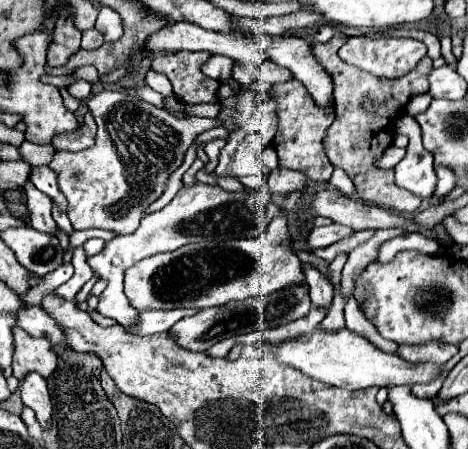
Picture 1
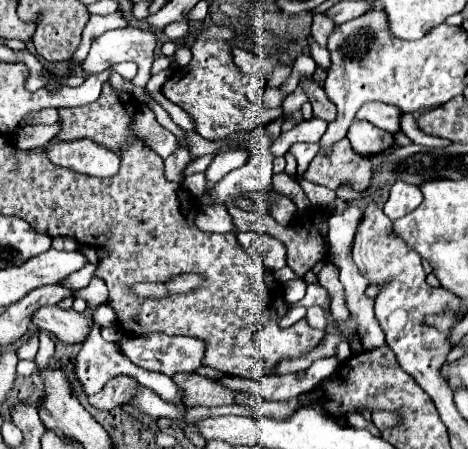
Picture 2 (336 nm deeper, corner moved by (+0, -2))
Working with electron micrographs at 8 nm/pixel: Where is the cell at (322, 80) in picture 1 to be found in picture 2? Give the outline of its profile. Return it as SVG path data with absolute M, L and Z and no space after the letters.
M360 120L352 122L346 138L350 140L352 148L362 156L382 154L388 148L392 148L392 144L394 144L394 136L390 132L384 132L376 126L372 126L368 122L360 122Z

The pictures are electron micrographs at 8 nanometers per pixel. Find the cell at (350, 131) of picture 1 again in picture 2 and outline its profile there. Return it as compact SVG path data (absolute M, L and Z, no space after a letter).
M316 14L314 20L312 20L312 38L322 46L326 48L326 40L330 36L330 32L334 30L334 20L324 16L324 14Z

